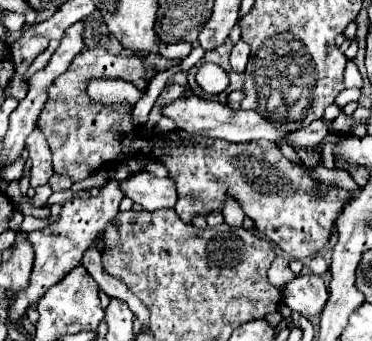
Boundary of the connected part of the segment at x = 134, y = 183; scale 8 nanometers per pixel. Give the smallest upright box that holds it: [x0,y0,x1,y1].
[119,170,177,212]

